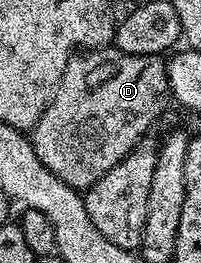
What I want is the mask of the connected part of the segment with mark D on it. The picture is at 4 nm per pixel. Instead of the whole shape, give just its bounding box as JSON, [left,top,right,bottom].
[30,46,169,191]

